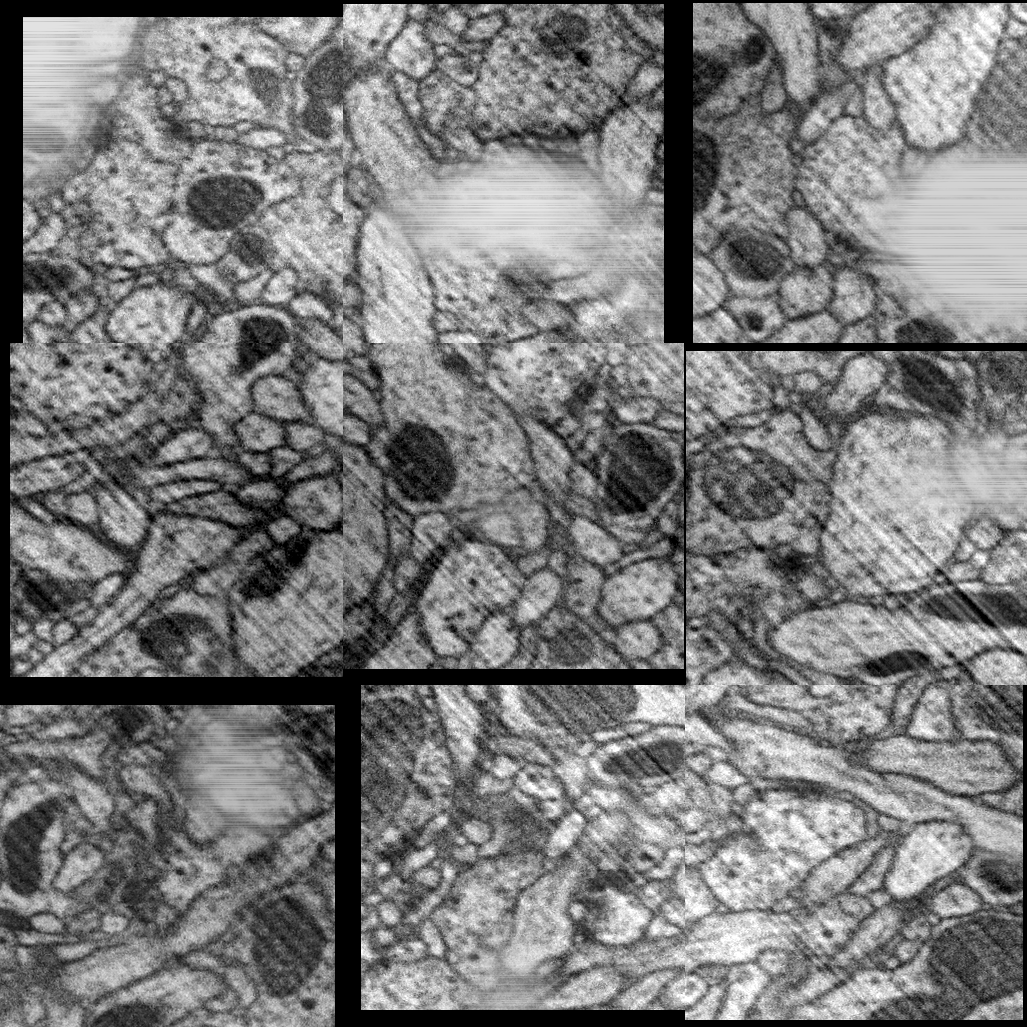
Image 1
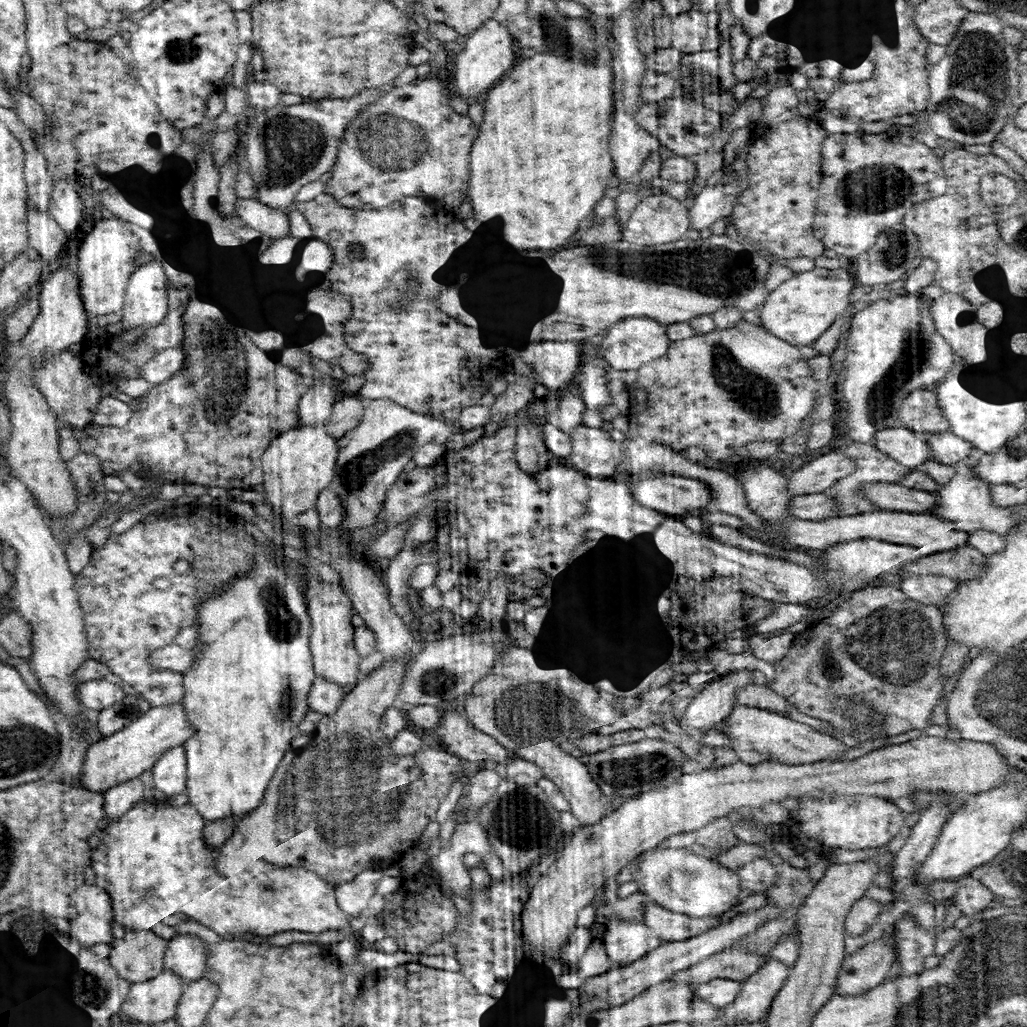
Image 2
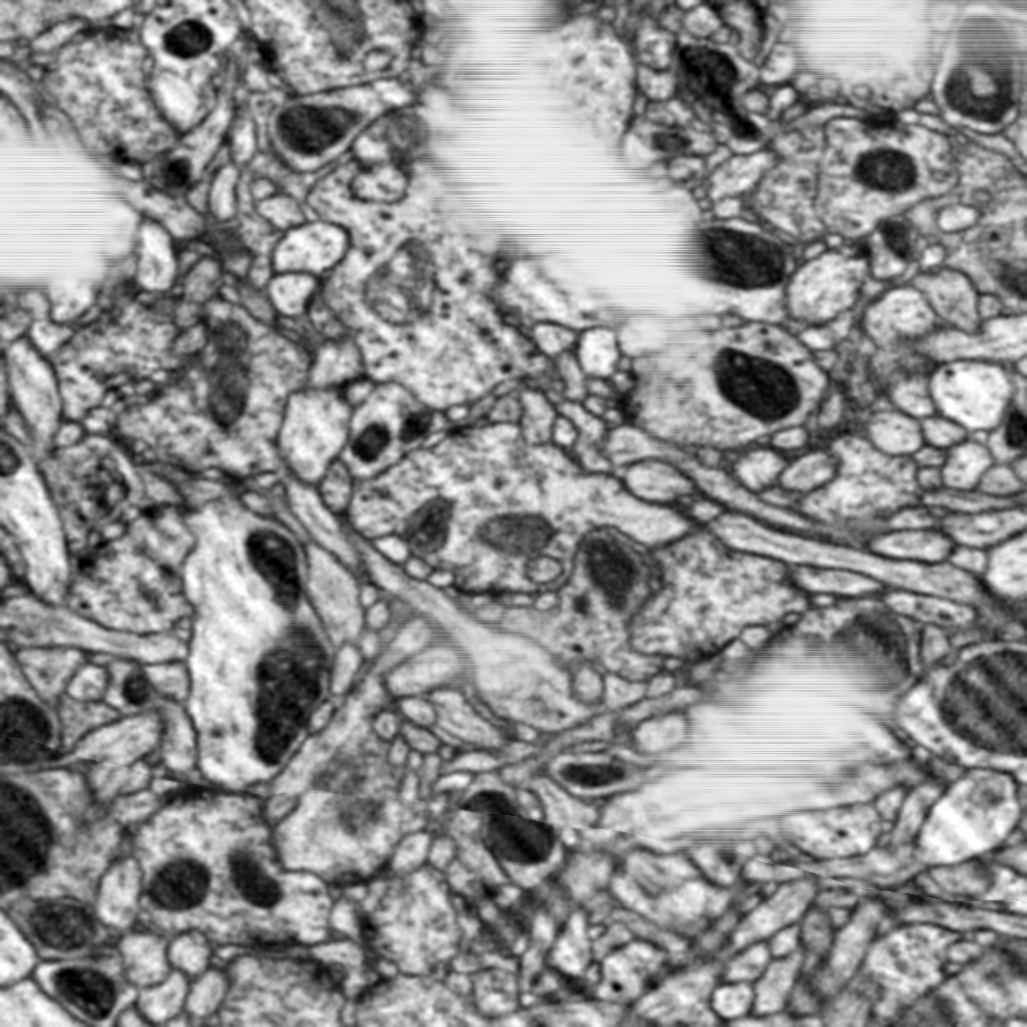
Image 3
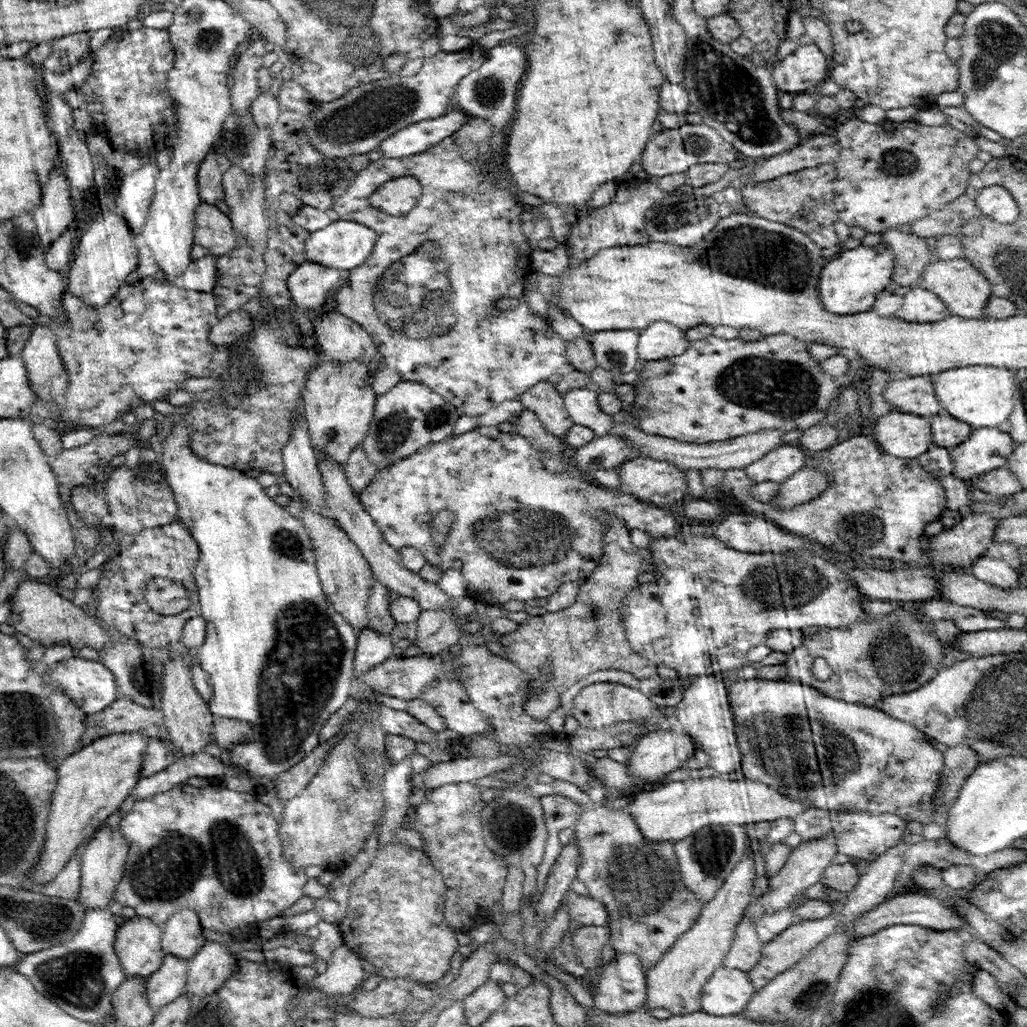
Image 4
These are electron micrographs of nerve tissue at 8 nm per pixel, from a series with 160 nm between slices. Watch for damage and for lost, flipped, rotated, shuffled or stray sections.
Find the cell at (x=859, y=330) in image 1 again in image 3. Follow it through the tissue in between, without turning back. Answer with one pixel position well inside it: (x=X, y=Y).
(x=207, y=993)

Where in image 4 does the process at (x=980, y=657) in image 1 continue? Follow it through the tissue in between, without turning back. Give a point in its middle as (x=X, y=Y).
(x=661, y=340)

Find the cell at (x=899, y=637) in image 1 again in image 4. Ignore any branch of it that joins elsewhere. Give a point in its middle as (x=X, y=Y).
(x=749, y=273)

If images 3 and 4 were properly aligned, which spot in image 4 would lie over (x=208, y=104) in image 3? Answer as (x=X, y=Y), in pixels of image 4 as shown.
(x=223, y=106)

